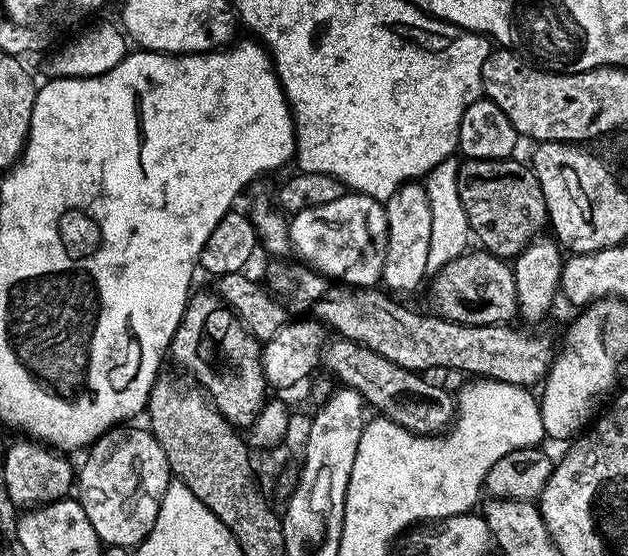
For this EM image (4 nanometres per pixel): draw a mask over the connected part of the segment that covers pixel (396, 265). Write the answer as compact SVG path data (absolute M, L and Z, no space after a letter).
M411 181L403 184L385 202L385 210L387 214L387 248L381 282L392 293L411 292L417 289L427 276L427 255L431 239L432 219L424 183Z

